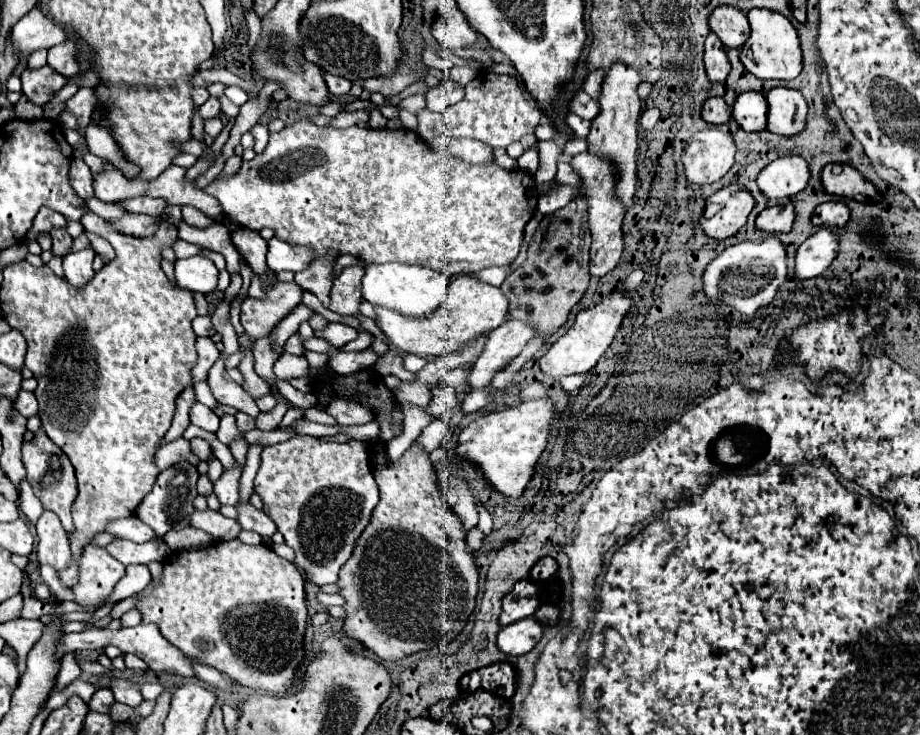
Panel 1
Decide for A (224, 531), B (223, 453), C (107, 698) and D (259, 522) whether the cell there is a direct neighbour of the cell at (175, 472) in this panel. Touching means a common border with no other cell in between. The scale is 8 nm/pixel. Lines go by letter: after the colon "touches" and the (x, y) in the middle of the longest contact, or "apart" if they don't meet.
A: touches (189, 517)
B: apart
C: apart
D: apart

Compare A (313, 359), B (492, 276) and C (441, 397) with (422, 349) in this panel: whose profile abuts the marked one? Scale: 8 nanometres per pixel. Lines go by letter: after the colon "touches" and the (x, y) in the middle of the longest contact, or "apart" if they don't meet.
A: apart
B: touches (482, 281)
C: apart

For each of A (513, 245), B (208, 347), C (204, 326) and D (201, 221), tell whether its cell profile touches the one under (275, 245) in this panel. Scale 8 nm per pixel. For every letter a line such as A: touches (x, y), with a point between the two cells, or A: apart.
A: touches (296, 244)
B: apart
C: apart
D: apart

